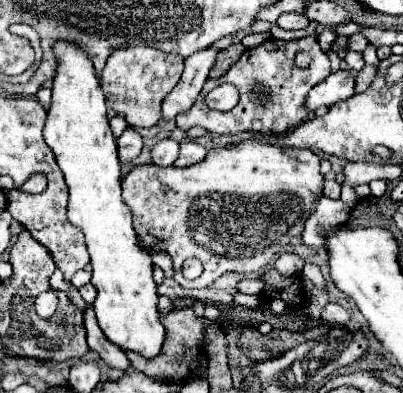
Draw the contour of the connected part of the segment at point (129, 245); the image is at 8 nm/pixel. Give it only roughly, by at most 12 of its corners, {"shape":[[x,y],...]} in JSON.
{"shape":[[67,39],[43,137],[85,233],[101,331],[161,353],[151,253],[121,199],[93,63]]}

